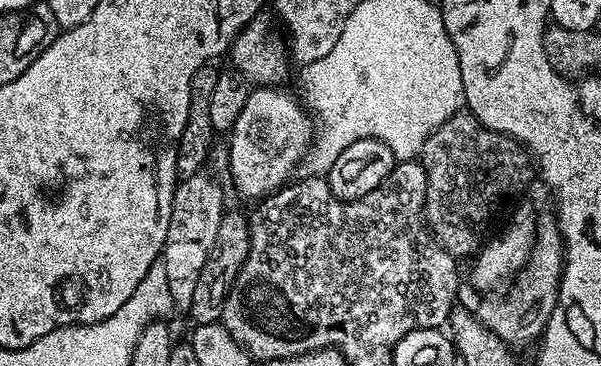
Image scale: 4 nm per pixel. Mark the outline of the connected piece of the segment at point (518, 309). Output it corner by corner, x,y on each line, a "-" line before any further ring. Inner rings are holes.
552,213
537,214
537,235
525,265
517,271
511,285
504,291
502,298
489,296
475,313
481,323
495,336
502,339
506,346
529,346
538,341
547,328
547,320
551,320
551,312
555,312
555,304
559,296
561,269
565,267
565,244
561,241
561,229
557,226
556,217

